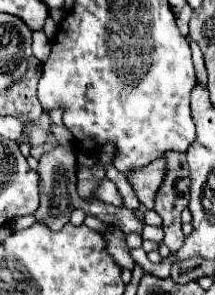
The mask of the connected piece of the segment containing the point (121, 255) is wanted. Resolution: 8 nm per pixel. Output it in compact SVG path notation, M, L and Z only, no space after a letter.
M110 227L108 233L104 233L106 241L108 241L108 253L112 253L112 257L116 259L118 265L122 265L124 269L132 271L134 269L134 259L130 255L130 249L126 247L126 237L118 227Z

